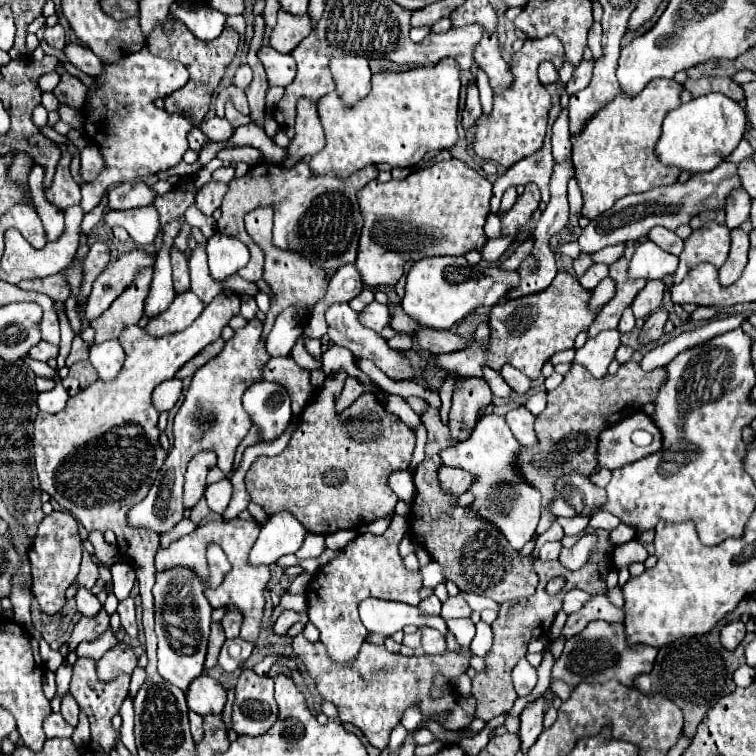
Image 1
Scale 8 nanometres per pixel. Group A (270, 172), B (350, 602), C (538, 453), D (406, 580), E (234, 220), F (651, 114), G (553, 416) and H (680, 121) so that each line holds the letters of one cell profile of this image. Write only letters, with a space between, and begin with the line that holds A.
A E
B D
C G
F
H

